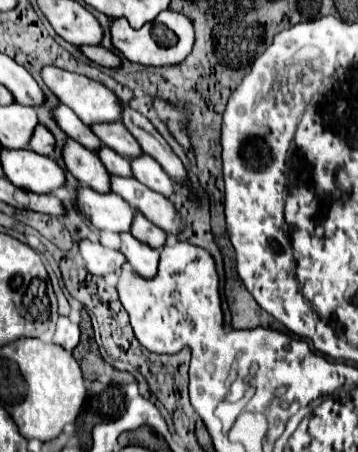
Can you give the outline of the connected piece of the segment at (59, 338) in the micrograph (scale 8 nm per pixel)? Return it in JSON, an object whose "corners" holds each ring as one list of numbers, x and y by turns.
{"corners":[[60,317,56,323,56,333,54,333,54,343,72,351,80,342,80,329,76,323,72,323,68,317]]}

